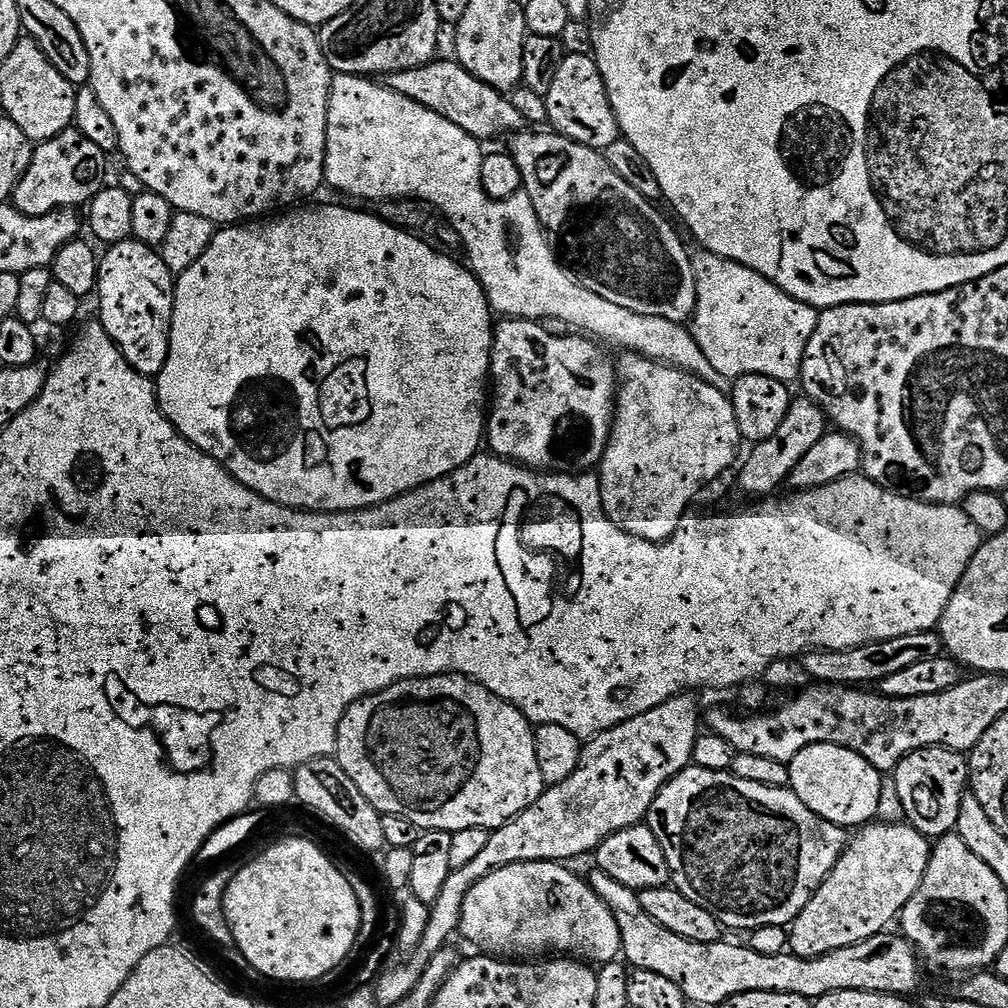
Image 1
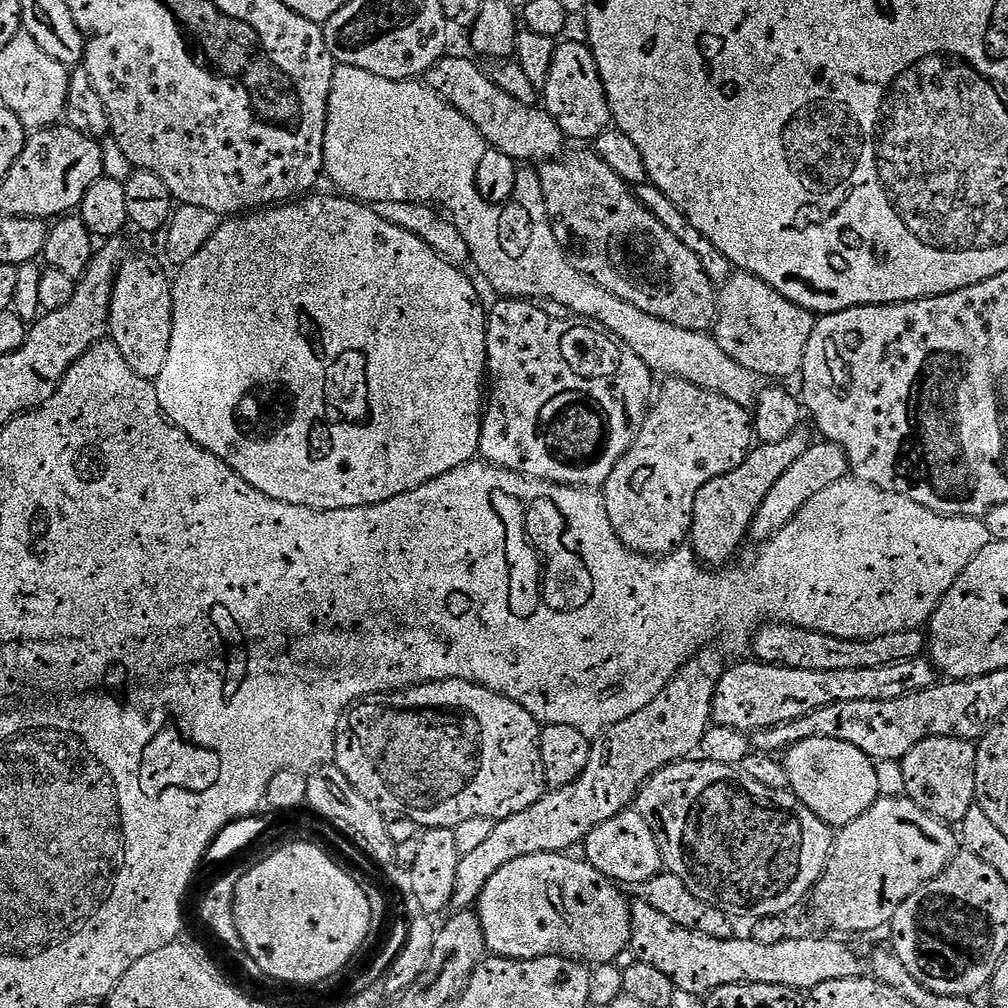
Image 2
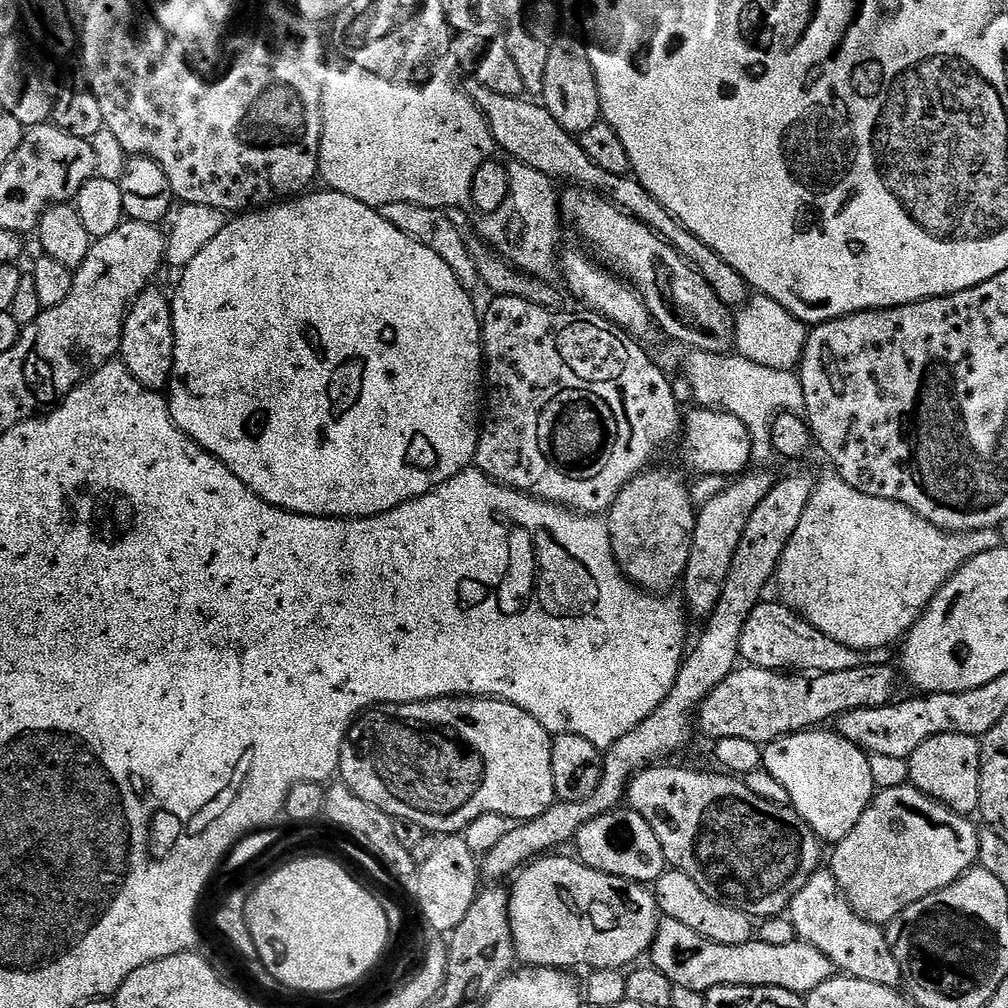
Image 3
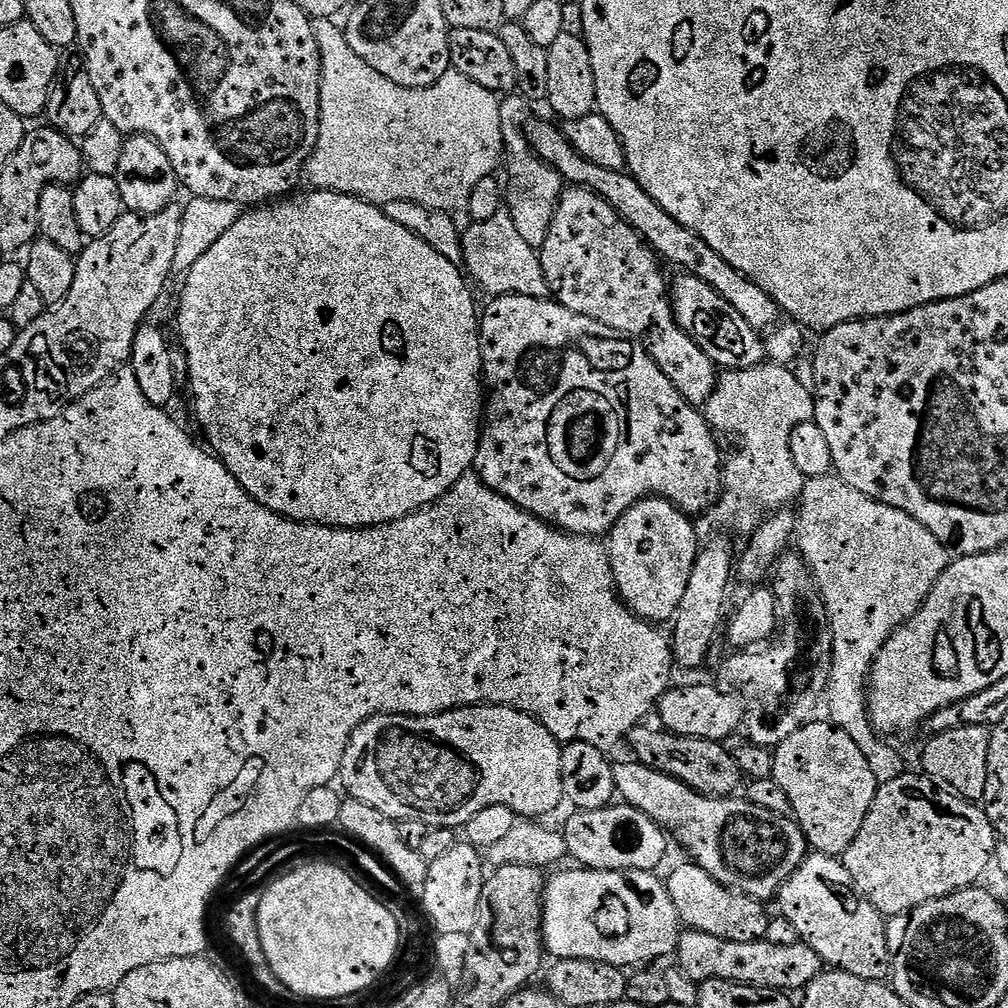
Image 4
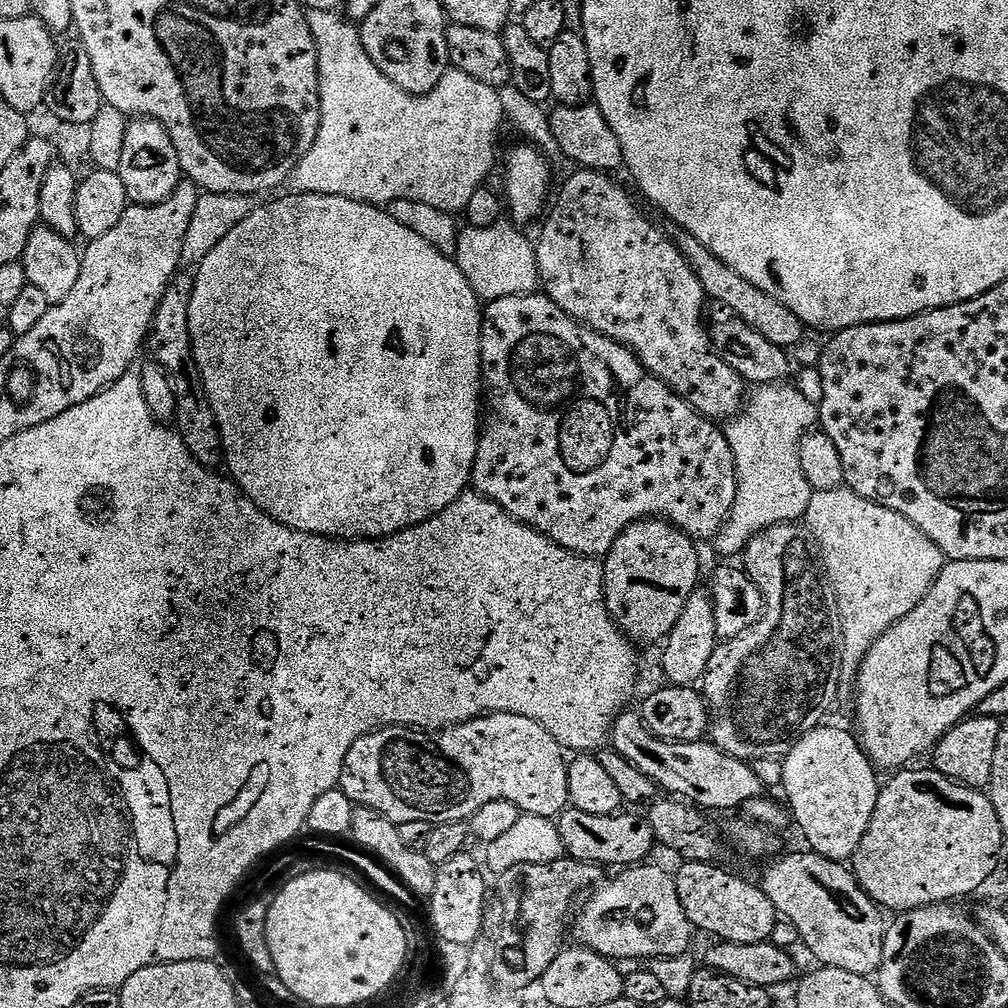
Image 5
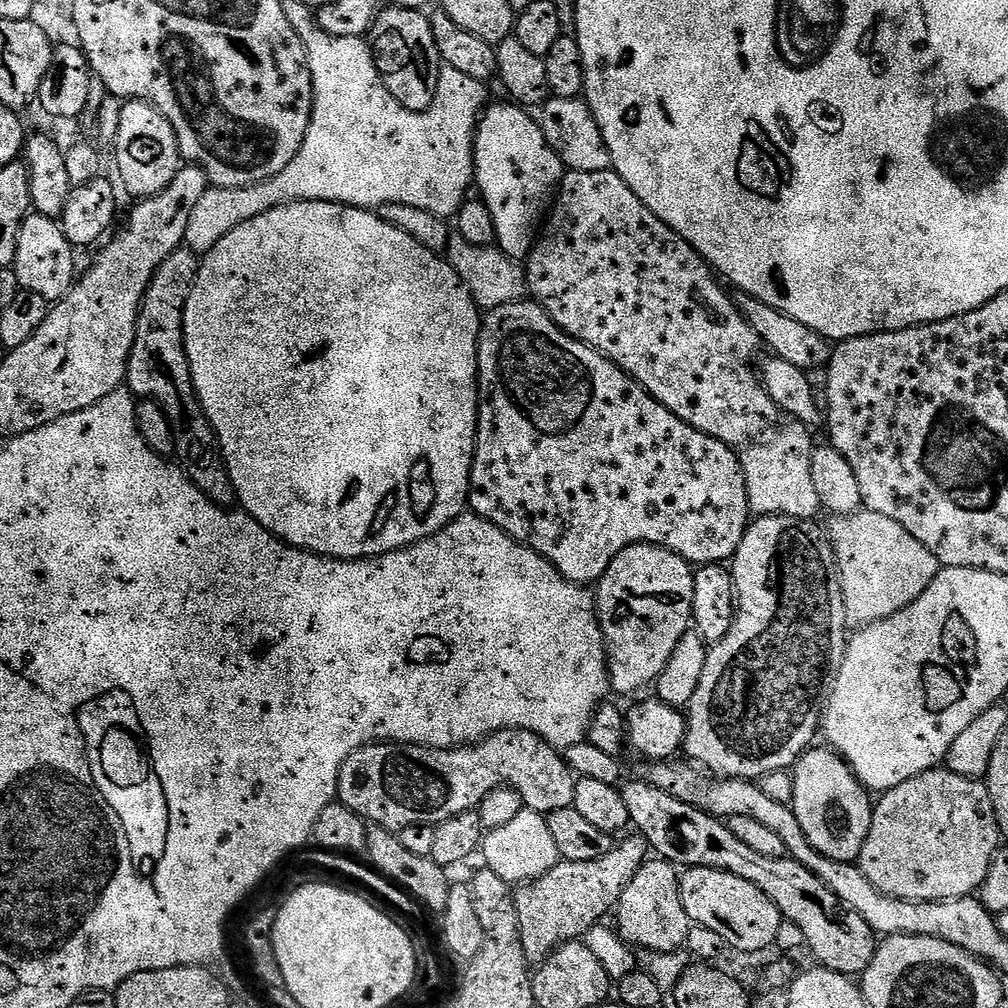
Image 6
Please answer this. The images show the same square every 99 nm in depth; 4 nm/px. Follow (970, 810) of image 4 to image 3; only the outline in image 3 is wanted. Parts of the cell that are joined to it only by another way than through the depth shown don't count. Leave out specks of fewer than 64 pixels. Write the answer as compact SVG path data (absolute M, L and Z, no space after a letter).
M904 783L894 789L879 789L873 796L871 804L868 805L866 811L862 814L862 818L858 818L858 826L854 826L854 830L850 830L850 834L846 834L846 838L842 838L835 845L836 848L832 852L832 865L830 871L832 877L836 879L840 891L844 893L848 905L856 912L861 919L868 921L870 924L877 926L888 926L892 919L903 917L905 910L910 906L914 906L914 902L918 902L922 898L926 898L930 894L934 894L938 890L942 890L946 886L950 886L963 876L969 868L977 863L980 855L980 832L978 828L972 825L973 821L967 816L960 816L957 812L945 807L944 804L931 800L926 794L922 794L917 788L912 787L911 783Z

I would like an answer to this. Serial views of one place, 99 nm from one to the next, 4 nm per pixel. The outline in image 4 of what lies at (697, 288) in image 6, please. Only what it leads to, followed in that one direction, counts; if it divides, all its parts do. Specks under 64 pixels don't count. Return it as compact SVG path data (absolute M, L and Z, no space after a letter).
M575 186L565 187L564 192L560 195L560 200L556 204L556 213L550 222L550 230L546 234L546 242L538 250L540 254L540 265L546 274L546 282L548 283L548 291L554 297L557 304L562 305L566 310L574 310L574 314L582 314L586 318L594 318L594 322L602 322L602 326L611 328L613 333L619 334L621 337L627 338L637 344L641 344L650 354L650 358L655 364L667 374L670 382L674 382L674 386L678 390L678 394L682 394L682 398L688 404L693 406L702 406L710 398L710 394L716 389L718 379L718 369L716 363L702 351L693 340L687 336L678 326L678 322L672 313L672 297L670 295L669 277L664 277L662 261L656 255L656 251L649 246L640 233L635 232L623 218L614 210L614 206L610 206L610 202L606 202L598 194L594 194L585 188Z

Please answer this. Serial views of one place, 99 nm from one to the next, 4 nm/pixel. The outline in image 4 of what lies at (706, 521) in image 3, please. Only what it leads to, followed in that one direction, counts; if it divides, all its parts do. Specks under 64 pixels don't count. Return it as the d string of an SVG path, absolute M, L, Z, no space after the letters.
M716 539L720 540L712 540L705 548L703 545L697 551L694 570L690 570L690 582L686 582L686 591L682 594L682 602L678 602L678 610L670 624L670 627L672 627L672 632L670 631L672 658L679 667L680 664L684 668L702 667L704 658L712 646L712 639L715 638L719 630L721 633L722 625L726 620L726 612L724 616L724 599L728 596L728 583L734 580L734 552L732 556L732 548L727 544L727 542L729 543L727 539Z

